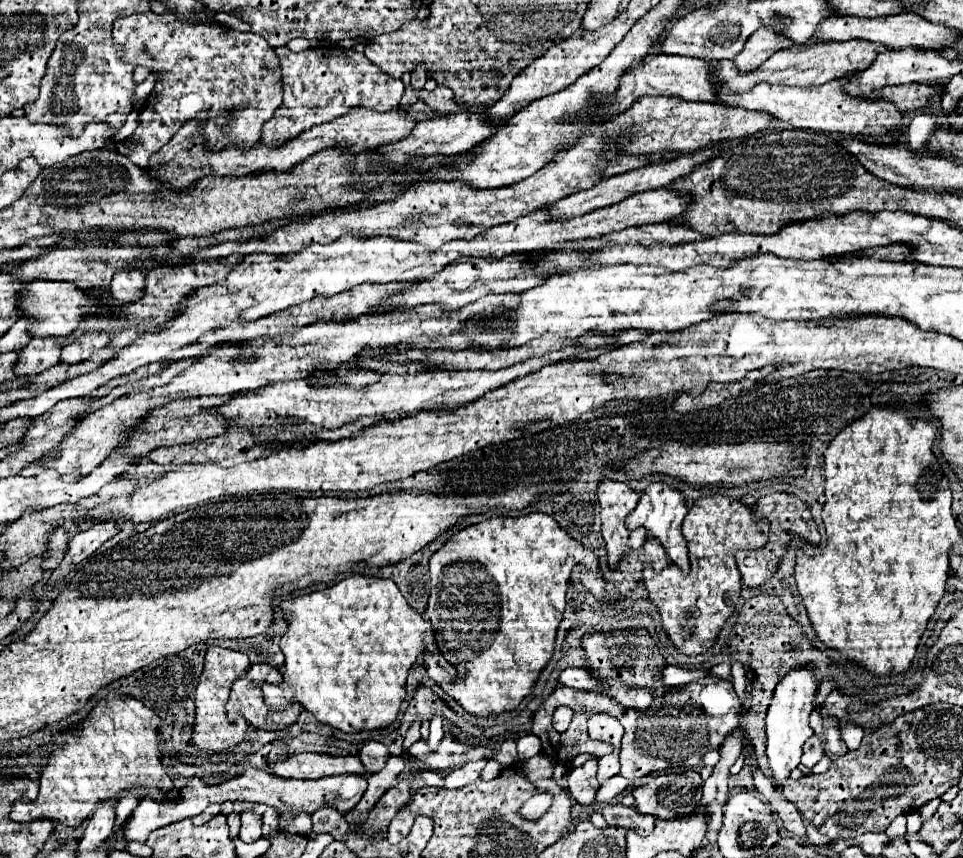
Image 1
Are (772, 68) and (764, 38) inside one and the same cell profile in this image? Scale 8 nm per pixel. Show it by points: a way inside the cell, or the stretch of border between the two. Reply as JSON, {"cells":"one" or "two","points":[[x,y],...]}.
{"cells":"two","points":[[745,72],[758,69],[760,64],[764,63],[764,60],[770,59],[771,55],[774,55],[777,51],[792,49],[795,46]]}

